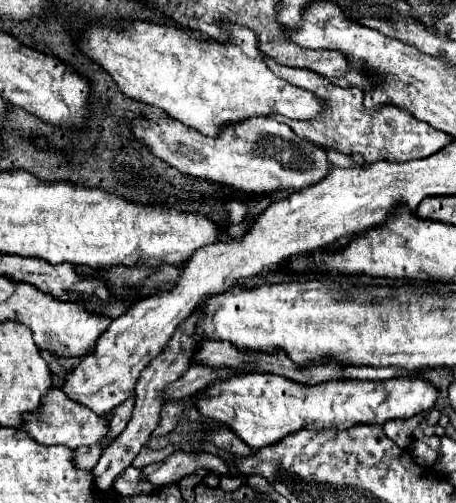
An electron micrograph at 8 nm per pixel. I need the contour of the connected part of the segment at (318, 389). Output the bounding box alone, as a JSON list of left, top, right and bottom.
[197,374,439,450]

